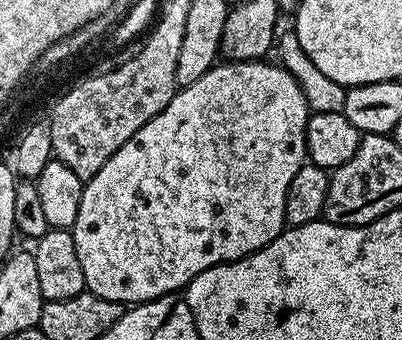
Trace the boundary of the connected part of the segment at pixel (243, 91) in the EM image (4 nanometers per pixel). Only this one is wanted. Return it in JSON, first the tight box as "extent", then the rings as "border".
{"extent":[73,60,309,306],"border":[[[237,60],[234,62],[219,62],[210,68],[193,86],[185,86],[176,91],[175,97],[157,114],[157,118],[149,118],[93,178],[86,181],[81,194],[81,210],[77,210],[77,222],[73,229],[77,259],[81,261],[81,270],[85,274],[86,291],[97,294],[101,298],[109,298],[109,302],[117,302],[124,306],[144,304],[150,300],[161,298],[170,292],[184,288],[197,274],[209,270],[218,264],[228,264],[234,260],[243,260],[249,254],[259,252],[265,245],[273,241],[285,231],[286,198],[290,184],[297,172],[307,160],[307,143],[305,130],[309,109],[305,102],[305,94],[301,86],[289,74],[287,69],[278,63],[267,64],[263,60]]]}

